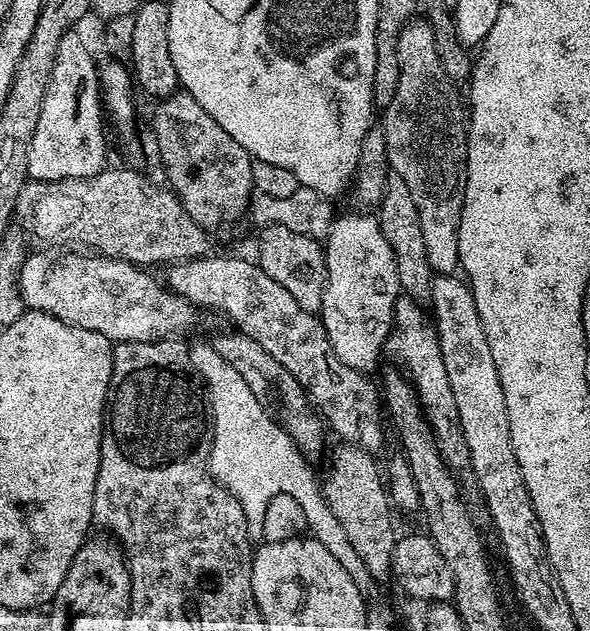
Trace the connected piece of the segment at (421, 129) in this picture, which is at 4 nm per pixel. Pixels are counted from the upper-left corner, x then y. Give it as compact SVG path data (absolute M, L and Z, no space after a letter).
M412 23L406 25L397 39L397 59L399 60L399 78L397 79L397 92L389 103L389 107L382 110L383 122L381 128L383 138L387 144L387 164L390 172L394 176L405 179L405 187L409 187L409 195L413 195L413 203L417 203L417 215L421 219L421 235L425 238L425 255L429 259L429 267L432 274L451 275L460 268L459 248L457 247L457 235L459 234L459 224L461 223L461 207L465 199L465 179L467 178L467 127L468 122L465 120L465 105L459 102L459 89L456 83L451 81L449 75L445 73L442 67L441 58L437 53L437 46L434 43L434 32L427 23Z

